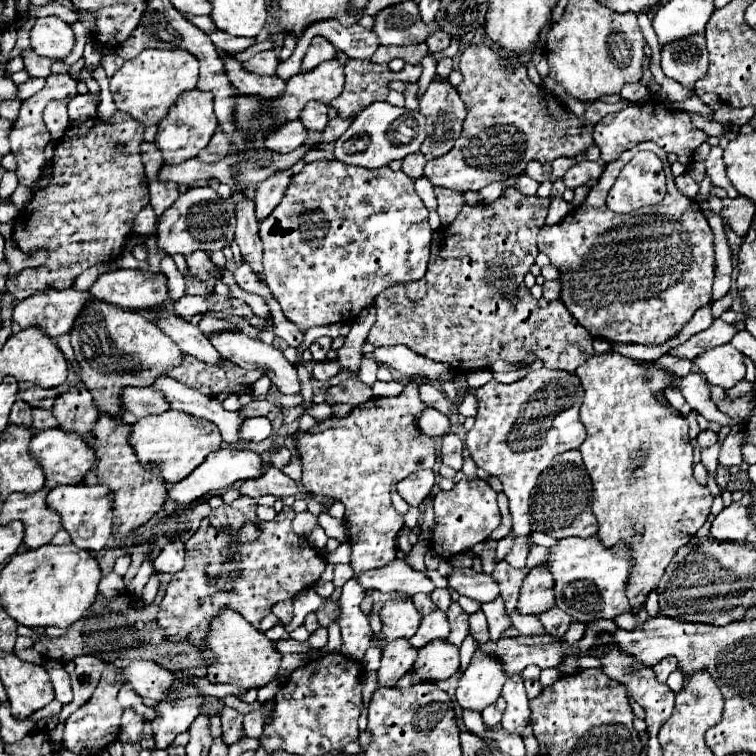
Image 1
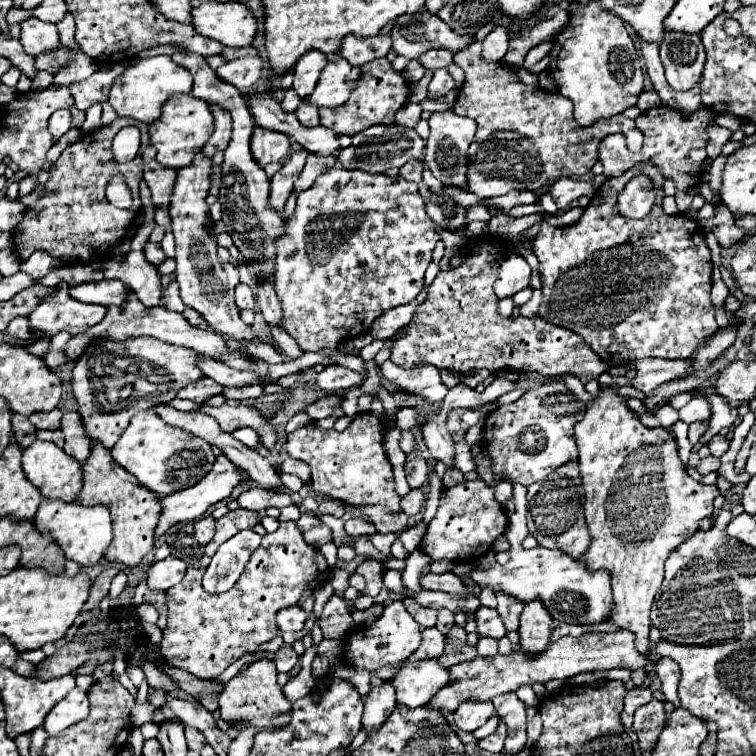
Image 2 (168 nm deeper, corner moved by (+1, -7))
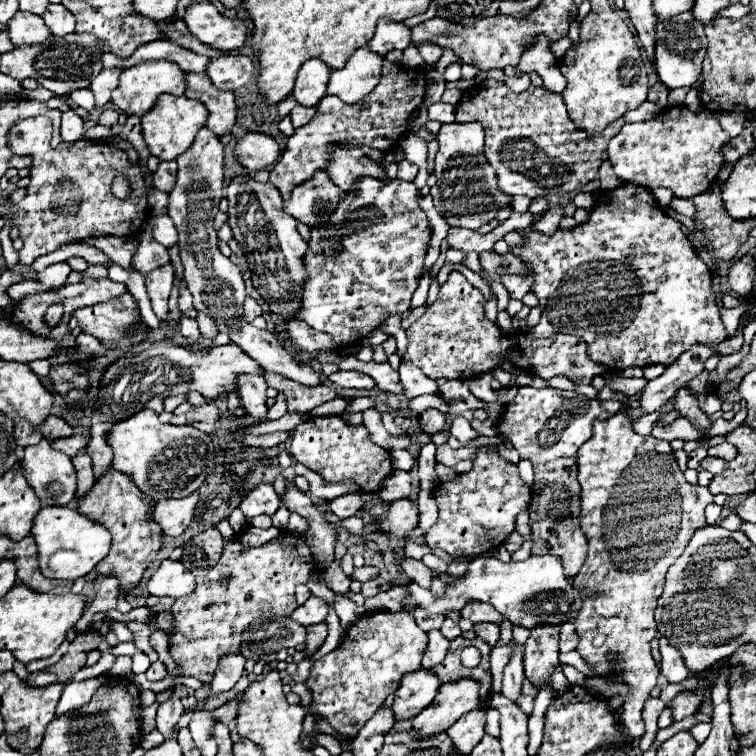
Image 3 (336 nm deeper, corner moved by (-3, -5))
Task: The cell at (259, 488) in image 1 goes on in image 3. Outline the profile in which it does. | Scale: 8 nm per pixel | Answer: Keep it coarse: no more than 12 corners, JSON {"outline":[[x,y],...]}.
{"outline":[[268,483],[258,485],[240,503],[246,519],[274,515],[280,497]]}

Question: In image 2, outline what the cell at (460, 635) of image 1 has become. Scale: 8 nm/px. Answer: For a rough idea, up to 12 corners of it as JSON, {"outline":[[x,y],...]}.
{"outline":[[454,625],[446,635],[440,665],[450,669],[478,653],[466,643],[466,631]]}

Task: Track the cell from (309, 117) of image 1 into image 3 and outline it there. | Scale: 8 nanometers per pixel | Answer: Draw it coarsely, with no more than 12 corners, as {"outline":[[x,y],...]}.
{"outline":[[296,105],[290,111],[294,129],[316,115],[316,107]]}

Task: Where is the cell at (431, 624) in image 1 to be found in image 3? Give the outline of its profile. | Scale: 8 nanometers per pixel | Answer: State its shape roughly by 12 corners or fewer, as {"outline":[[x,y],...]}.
{"outline":[[428,631],[430,643],[422,659],[424,669],[442,663],[448,639],[440,631]]}

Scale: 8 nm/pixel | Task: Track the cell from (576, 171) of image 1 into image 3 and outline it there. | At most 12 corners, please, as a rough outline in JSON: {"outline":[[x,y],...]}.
{"outline":[[550,209],[534,223],[534,229],[544,235],[554,235],[562,209]]}

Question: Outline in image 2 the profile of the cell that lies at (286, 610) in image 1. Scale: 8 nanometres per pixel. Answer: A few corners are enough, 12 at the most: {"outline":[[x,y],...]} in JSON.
{"outline":[[298,605],[280,609],[280,631],[300,631],[308,613]]}

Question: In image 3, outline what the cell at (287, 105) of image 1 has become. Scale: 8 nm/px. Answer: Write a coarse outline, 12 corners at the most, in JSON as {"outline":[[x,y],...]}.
{"outline":[[356,49],[332,71],[328,95],[360,101],[378,85],[384,57]]}

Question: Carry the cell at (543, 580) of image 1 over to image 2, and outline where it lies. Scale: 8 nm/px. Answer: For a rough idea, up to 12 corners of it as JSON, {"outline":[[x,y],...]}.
{"outline":[[540,599],[528,601],[520,615],[520,647],[540,653],[554,629]]}

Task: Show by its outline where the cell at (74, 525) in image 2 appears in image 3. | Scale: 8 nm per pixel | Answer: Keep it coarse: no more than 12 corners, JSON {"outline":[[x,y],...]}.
{"outline":[[72,507],[34,519],[40,573],[78,579],[110,551],[110,533]]}

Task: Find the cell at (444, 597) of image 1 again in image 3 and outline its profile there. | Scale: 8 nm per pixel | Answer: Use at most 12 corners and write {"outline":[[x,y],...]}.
{"outline":[[450,617],[444,619],[442,635],[456,639],[462,633],[458,623]]}

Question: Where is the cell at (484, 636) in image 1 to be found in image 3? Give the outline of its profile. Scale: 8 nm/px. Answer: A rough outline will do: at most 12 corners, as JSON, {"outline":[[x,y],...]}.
{"outline":[[492,647],[492,691],[502,691],[502,671],[514,647]]}

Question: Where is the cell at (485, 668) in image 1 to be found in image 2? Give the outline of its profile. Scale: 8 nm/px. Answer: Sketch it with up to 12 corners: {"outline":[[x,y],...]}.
{"outline":[[464,701],[454,713],[462,731],[494,715],[492,701]]}

